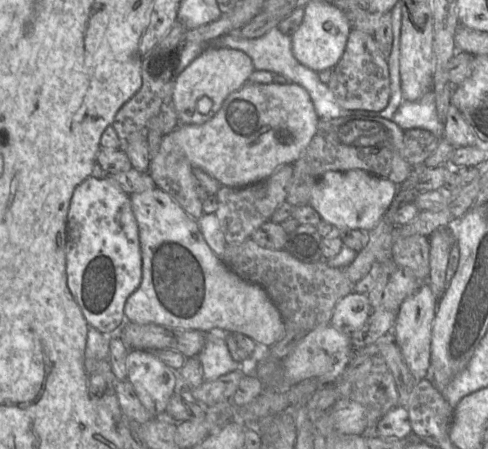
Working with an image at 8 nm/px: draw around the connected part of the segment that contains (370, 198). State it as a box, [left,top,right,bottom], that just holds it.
[309,170,398,231]

